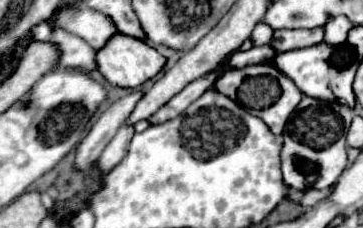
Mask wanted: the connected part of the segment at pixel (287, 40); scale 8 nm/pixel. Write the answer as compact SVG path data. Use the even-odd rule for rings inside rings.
M277 29L271 39L271 47L279 53L283 51L293 51L293 49L303 49L311 47L323 41L323 29Z

